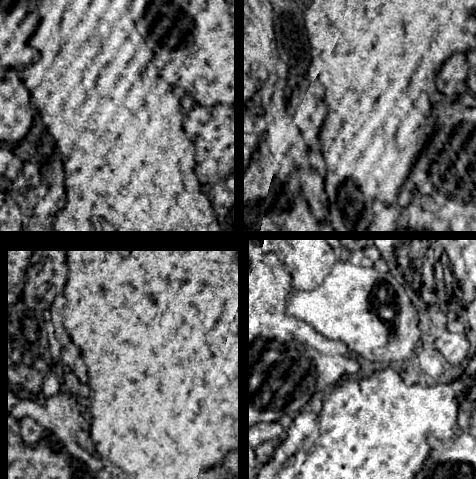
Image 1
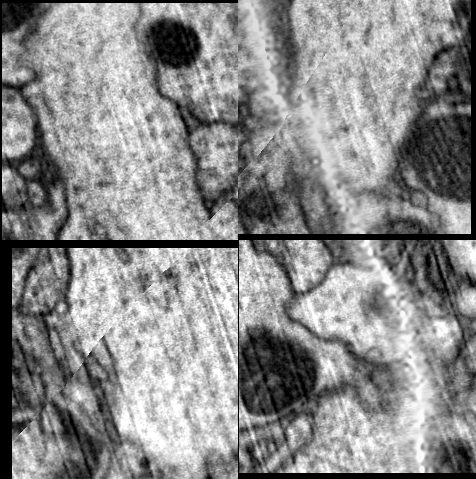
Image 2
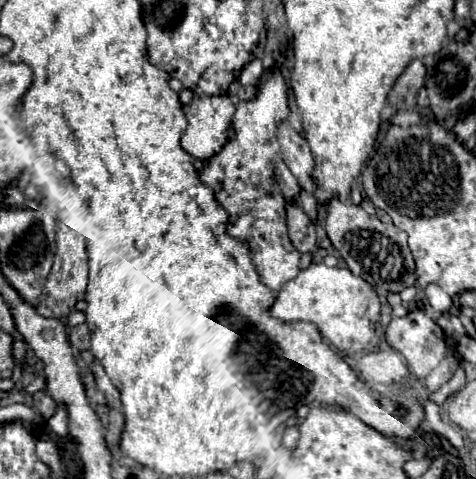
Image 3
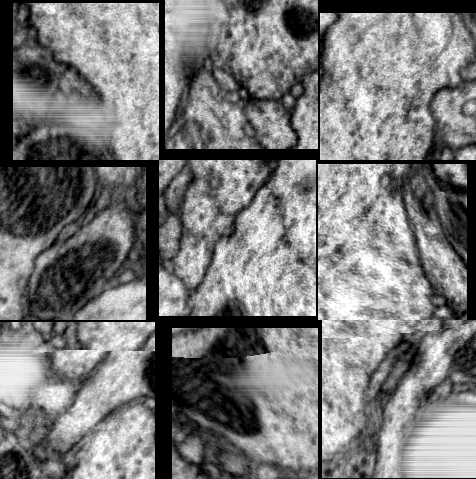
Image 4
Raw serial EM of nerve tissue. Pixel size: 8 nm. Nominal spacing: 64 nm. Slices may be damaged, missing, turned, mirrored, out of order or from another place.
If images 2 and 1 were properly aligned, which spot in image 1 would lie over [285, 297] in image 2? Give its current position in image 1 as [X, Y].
[288, 296]

